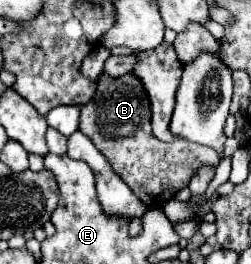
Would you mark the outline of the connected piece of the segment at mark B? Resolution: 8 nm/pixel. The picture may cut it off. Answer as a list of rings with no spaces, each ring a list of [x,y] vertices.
[[[132,74],[122,76],[122,80],[110,80],[108,76],[98,78],[94,100],[82,106],[78,130],[86,134],[108,158],[112,170],[116,170],[116,174],[130,186],[130,190],[142,202],[148,202],[148,208],[164,206],[180,188],[190,184],[192,176],[202,166],[218,168],[220,164],[220,156],[214,148],[206,148],[194,142],[168,144],[152,136],[150,102],[146,100],[146,92],[142,92],[142,84],[138,84],[138,78]]]

